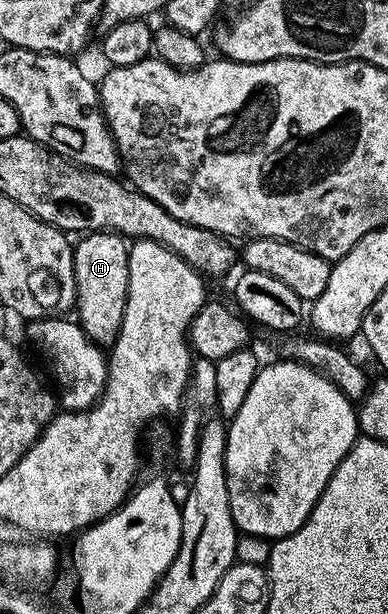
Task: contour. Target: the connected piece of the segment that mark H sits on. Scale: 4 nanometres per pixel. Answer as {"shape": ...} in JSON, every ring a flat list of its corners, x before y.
{"shape":[[95,231,74,245,74,278,78,284,76,321,87,336,99,347,113,346,126,310,128,295,128,255,130,245,121,233]]}

